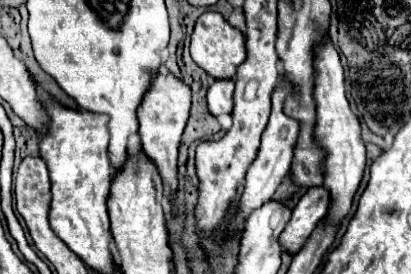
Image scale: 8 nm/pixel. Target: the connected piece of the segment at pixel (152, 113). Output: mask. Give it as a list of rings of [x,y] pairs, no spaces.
[[[158,68],[156,74],[152,76],[152,84],[144,92],[144,98],[138,106],[138,126],[140,126],[138,134],[142,138],[142,148],[152,160],[156,160],[164,186],[168,186],[170,194],[174,194],[176,190],[176,156],[178,156],[182,132],[188,122],[190,104],[192,104],[190,86],[184,84],[184,80],[180,80],[172,72]]]

